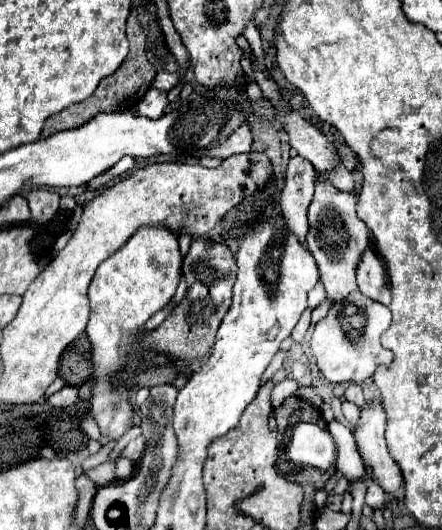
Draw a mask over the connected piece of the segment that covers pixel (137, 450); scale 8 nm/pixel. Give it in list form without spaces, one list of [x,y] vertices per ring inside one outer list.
[[[137,437],[137,439],[133,439],[133,441],[123,449],[123,455],[127,455],[127,457],[133,459],[133,461],[137,461],[137,459],[141,457],[141,453],[143,453],[143,445],[145,445],[143,437]]]

